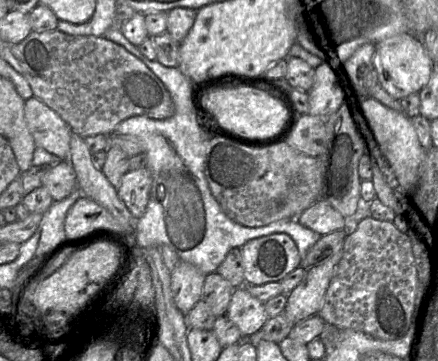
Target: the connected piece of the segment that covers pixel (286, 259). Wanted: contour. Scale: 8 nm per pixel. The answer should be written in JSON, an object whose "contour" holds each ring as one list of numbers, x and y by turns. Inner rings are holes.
{"contour":[[284,233,249,240,241,252,245,284,249,285,280,282,301,263,294,241]]}

